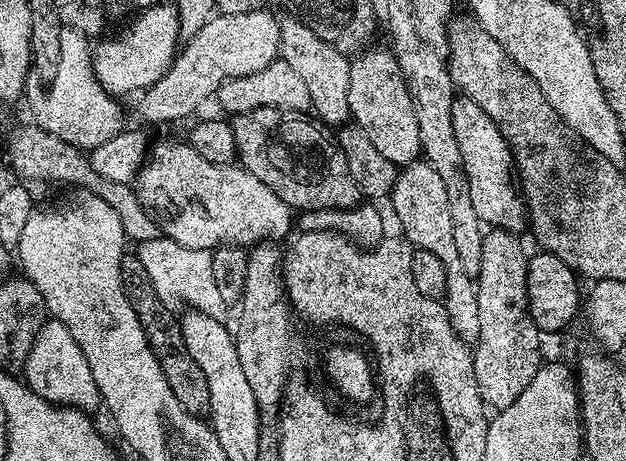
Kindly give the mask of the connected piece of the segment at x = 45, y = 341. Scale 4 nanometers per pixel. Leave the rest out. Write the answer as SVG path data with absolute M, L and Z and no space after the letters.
M55 319L45 320L44 325L38 331L34 339L34 347L24 360L22 377L33 393L37 393L52 405L85 411L101 408L98 385L94 381L86 356L83 355L81 348L78 347L78 343L74 341L66 326Z

